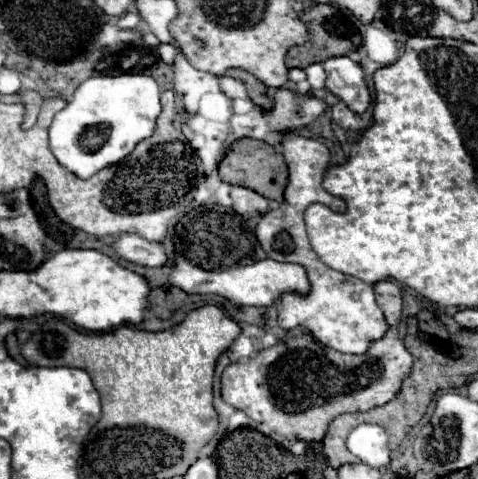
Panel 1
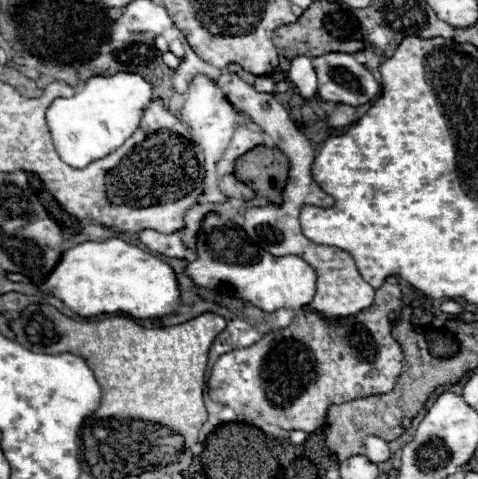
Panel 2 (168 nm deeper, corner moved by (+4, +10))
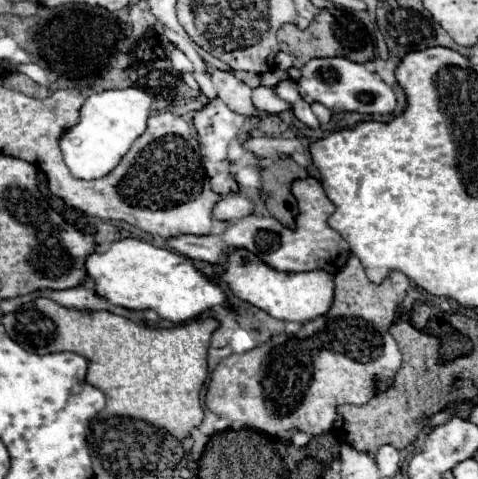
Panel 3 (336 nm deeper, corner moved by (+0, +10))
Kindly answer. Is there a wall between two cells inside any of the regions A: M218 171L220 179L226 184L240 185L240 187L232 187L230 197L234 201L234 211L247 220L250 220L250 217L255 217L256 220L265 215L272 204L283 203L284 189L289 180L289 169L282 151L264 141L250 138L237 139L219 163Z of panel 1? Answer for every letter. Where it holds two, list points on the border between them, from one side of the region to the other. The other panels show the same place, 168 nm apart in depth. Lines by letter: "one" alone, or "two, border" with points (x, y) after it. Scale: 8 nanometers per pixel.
A: two, border (240, 186), (247, 186), (255, 190), (272, 203)

